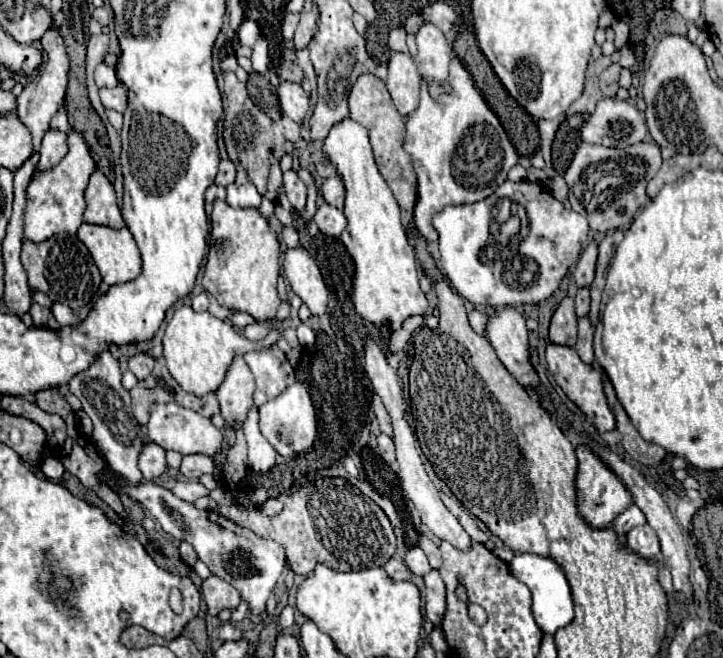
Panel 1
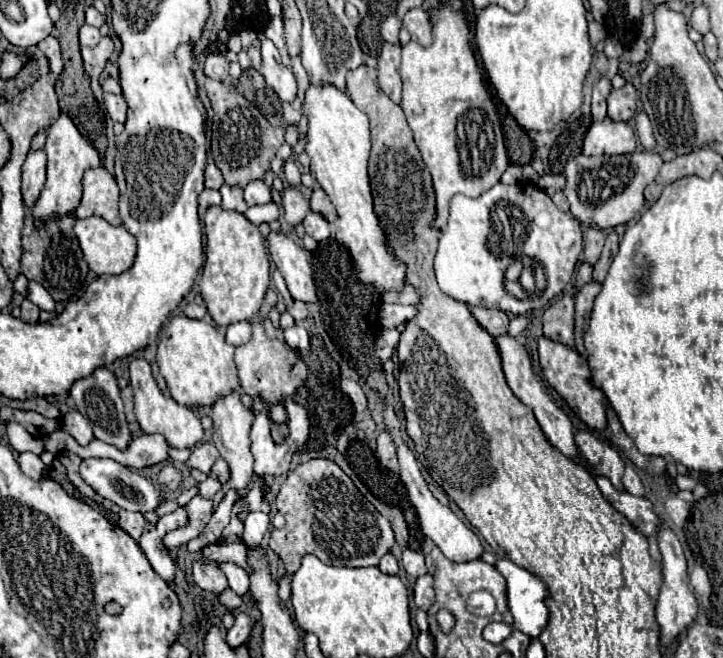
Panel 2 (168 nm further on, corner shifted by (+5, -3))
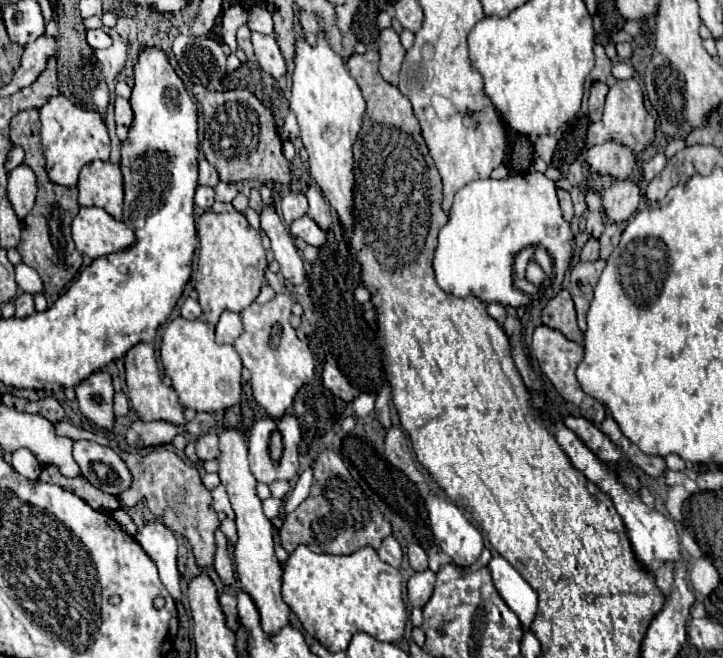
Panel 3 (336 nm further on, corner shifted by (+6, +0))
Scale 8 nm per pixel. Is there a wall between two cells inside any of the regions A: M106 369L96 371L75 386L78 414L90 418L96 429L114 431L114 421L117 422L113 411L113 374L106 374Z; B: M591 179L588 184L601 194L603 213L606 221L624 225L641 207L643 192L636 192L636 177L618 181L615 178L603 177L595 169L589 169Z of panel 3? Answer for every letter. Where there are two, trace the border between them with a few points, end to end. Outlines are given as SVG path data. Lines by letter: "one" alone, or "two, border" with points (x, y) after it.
A: one
B: one

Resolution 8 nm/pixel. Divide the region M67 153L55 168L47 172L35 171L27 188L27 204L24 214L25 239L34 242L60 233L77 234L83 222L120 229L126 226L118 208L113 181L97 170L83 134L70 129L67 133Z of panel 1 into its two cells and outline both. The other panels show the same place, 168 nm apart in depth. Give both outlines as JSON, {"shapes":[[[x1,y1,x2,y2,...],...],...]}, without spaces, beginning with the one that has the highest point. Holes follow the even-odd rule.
{"shapes":[[[70,129,67,137,66,156,52,170,35,171,29,182,24,214,24,236,27,240,43,242,60,233,77,234,78,228,84,222,83,215,87,206,85,191,89,178,97,167,83,134]],[[95,170,89,178,85,191,86,210,84,222,120,229,126,226,124,217,118,208,113,181,100,170]]]}

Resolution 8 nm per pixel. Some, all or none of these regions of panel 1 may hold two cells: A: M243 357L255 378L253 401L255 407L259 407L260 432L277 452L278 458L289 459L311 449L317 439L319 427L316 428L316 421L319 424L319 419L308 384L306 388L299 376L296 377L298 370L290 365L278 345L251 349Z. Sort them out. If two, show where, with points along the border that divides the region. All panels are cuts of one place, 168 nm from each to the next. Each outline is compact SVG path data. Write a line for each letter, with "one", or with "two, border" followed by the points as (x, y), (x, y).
A: two, border (299, 379), (279, 393), (259, 407)

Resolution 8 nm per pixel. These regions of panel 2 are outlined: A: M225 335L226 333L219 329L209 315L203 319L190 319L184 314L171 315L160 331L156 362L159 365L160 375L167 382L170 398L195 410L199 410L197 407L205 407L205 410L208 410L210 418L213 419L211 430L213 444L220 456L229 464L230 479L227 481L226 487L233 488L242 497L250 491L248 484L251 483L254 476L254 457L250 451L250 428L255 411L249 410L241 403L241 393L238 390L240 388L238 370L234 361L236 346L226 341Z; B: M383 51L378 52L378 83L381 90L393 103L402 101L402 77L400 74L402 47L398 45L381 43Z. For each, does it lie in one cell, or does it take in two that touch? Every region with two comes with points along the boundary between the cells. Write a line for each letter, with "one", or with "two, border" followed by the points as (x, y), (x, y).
A: two, border (237, 389), (234, 388), (219, 396), (210, 405), (208, 410)
B: one

